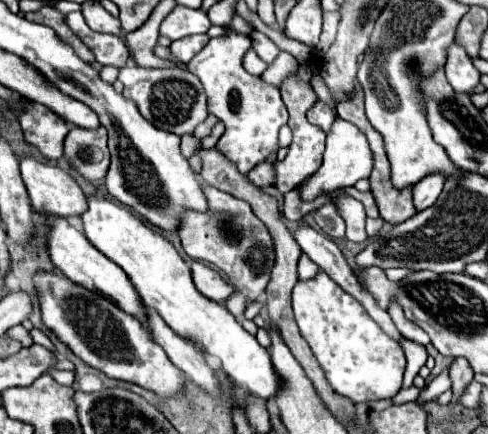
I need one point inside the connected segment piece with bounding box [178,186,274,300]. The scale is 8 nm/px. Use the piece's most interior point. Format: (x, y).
(230, 236)

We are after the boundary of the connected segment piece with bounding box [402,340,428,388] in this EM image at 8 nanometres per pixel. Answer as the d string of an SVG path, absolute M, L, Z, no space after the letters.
M402 342L404 344L404 354L406 354L406 372L404 372L404 386L412 386L414 376L418 374L418 370L426 364L426 348L418 346L416 342Z

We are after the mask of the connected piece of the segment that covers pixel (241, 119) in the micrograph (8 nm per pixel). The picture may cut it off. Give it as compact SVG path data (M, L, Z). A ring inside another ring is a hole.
M222 26L224 34L210 38L210 42L198 52L186 66L196 74L208 94L208 112L218 116L226 132L218 140L218 152L222 152L242 174L248 174L256 164L264 162L272 152L278 152L278 130L288 122L288 110L280 98L280 90L252 76L242 66L242 56L252 46L248 34L234 32L230 26Z

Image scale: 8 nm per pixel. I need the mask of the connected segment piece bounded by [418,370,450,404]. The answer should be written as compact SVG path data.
M444 370L444 372L440 372L436 378L432 378L424 388L422 388L422 392L420 392L420 396L418 396L418 402L432 402L432 400L436 400L442 392L446 392L450 388L450 378L448 378L448 370Z

